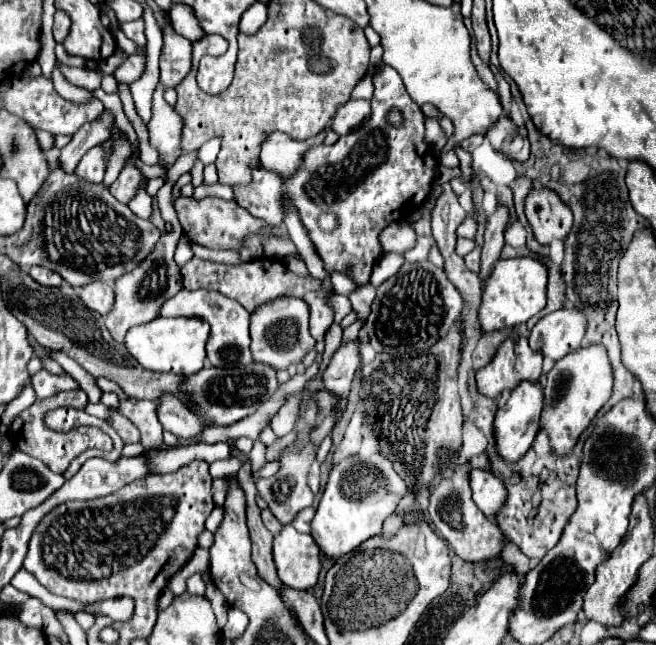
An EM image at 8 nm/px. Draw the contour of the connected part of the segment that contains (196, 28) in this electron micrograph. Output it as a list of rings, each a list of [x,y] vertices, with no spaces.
[[[173,4],[171,6],[171,18],[175,24],[175,30],[185,36],[187,40],[199,40],[205,36],[203,28],[199,26],[199,20],[195,18],[193,10],[187,4]]]

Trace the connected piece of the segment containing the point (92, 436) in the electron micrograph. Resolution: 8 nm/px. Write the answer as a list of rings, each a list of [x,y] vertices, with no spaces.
[[[83,390],[59,392],[59,394],[55,394],[55,396],[51,396],[51,398],[43,400],[43,402],[35,402],[35,404],[31,404],[19,418],[13,420],[9,438],[11,438],[11,442],[15,442],[17,448],[21,448],[23,452],[27,452],[27,454],[31,454],[31,456],[37,454],[37,458],[39,458],[45,466],[49,466],[51,470],[67,470],[69,462],[71,462],[75,456],[79,456],[81,452],[89,450],[89,448],[99,448],[99,450],[109,452],[109,450],[113,450],[111,438],[109,438],[103,430],[96,427],[79,427],[78,430],[71,430],[69,434],[59,434],[59,432],[49,430],[49,428],[43,424],[45,414],[47,414],[49,410],[53,410],[53,408],[72,406],[73,408],[84,410],[87,403],[88,397]]]

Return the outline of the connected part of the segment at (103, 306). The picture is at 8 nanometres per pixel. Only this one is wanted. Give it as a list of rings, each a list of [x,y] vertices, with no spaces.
[[[95,280],[91,284],[81,286],[81,300],[95,312],[107,314],[111,310],[111,300],[115,298],[111,284],[105,284],[103,280]]]

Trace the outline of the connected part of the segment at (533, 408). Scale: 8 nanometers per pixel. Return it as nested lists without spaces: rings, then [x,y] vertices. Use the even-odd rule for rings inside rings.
[[[523,380],[517,384],[517,388],[511,392],[511,398],[505,406],[497,410],[495,416],[495,438],[497,438],[497,450],[505,460],[519,460],[533,444],[537,432],[539,432],[539,418],[543,410],[543,392],[539,382],[527,382]]]

